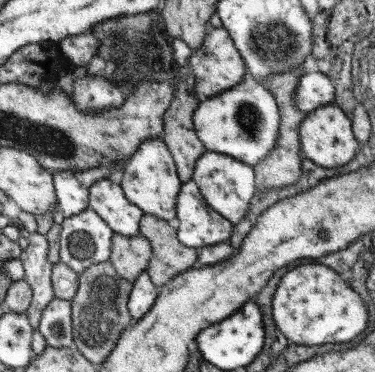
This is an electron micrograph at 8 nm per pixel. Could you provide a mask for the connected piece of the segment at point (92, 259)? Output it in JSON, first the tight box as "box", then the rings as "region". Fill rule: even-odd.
{"box":[60,209,113,274],"region":[[[91,209],[62,222],[60,235],[60,261],[80,274],[92,264],[109,260],[113,230]]]}

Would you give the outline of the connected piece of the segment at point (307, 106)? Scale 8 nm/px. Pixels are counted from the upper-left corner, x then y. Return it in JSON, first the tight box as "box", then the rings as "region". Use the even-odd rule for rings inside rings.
{"box":[294,72,336,113],"region":[[[312,72],[300,77],[294,101],[298,109],[308,113],[320,106],[333,104],[334,96],[336,96],[336,87],[332,79],[322,72]]]}

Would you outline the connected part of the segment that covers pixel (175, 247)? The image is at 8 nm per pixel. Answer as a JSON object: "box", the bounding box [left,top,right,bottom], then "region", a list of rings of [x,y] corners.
{"box":[139,214,198,289],"region":[[[143,214],[139,234],[151,244],[153,254],[146,271],[154,286],[161,289],[176,275],[197,266],[198,249],[182,244],[178,240],[177,229],[168,221]]]}

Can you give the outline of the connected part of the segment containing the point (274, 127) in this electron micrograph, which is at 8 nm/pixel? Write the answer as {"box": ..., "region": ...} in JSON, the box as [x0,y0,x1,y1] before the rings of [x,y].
{"box":[193,72,280,166],"region":[[[247,72],[232,88],[200,102],[193,114],[193,123],[197,137],[208,151],[254,166],[278,144],[280,108],[272,92]]]}

